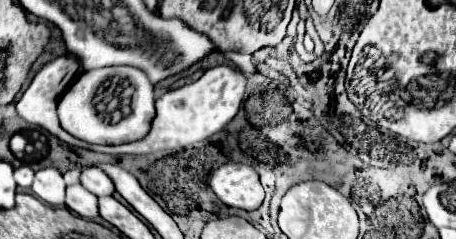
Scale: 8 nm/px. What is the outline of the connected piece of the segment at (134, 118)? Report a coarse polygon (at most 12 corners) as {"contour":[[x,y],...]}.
{"contour":[[137,67],[85,71],[61,127],[87,143],[143,139],[153,85]]}

